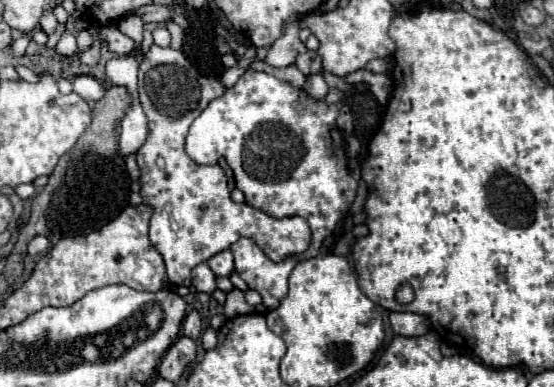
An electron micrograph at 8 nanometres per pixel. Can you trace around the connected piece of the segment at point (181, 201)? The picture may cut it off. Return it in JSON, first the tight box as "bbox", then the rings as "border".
{"bbox":[137,45,311,287],"border":[[[153,45],[149,49],[149,53],[145,55],[141,69],[139,69],[139,101],[141,101],[141,107],[147,115],[147,119],[149,119],[147,143],[137,151],[137,163],[141,167],[141,197],[143,197],[143,203],[153,207],[149,237],[165,261],[169,281],[175,285],[189,287],[193,267],[199,263],[205,263],[215,253],[229,249],[239,237],[249,237],[257,245],[263,245],[263,251],[275,261],[289,257],[289,255],[295,255],[295,253],[303,253],[303,249],[307,249],[309,239],[311,239],[309,225],[301,217],[275,221],[273,217],[267,217],[259,209],[251,209],[249,205],[241,205],[241,203],[231,201],[227,177],[225,177],[223,169],[219,165],[213,165],[213,167],[197,165],[185,153],[183,143],[185,143],[185,135],[189,131],[189,125],[209,105],[209,101],[213,101],[215,97],[219,97],[223,93],[225,93],[225,89],[217,79],[203,77],[181,51],[175,51],[171,47],[163,49],[163,47]]]}

